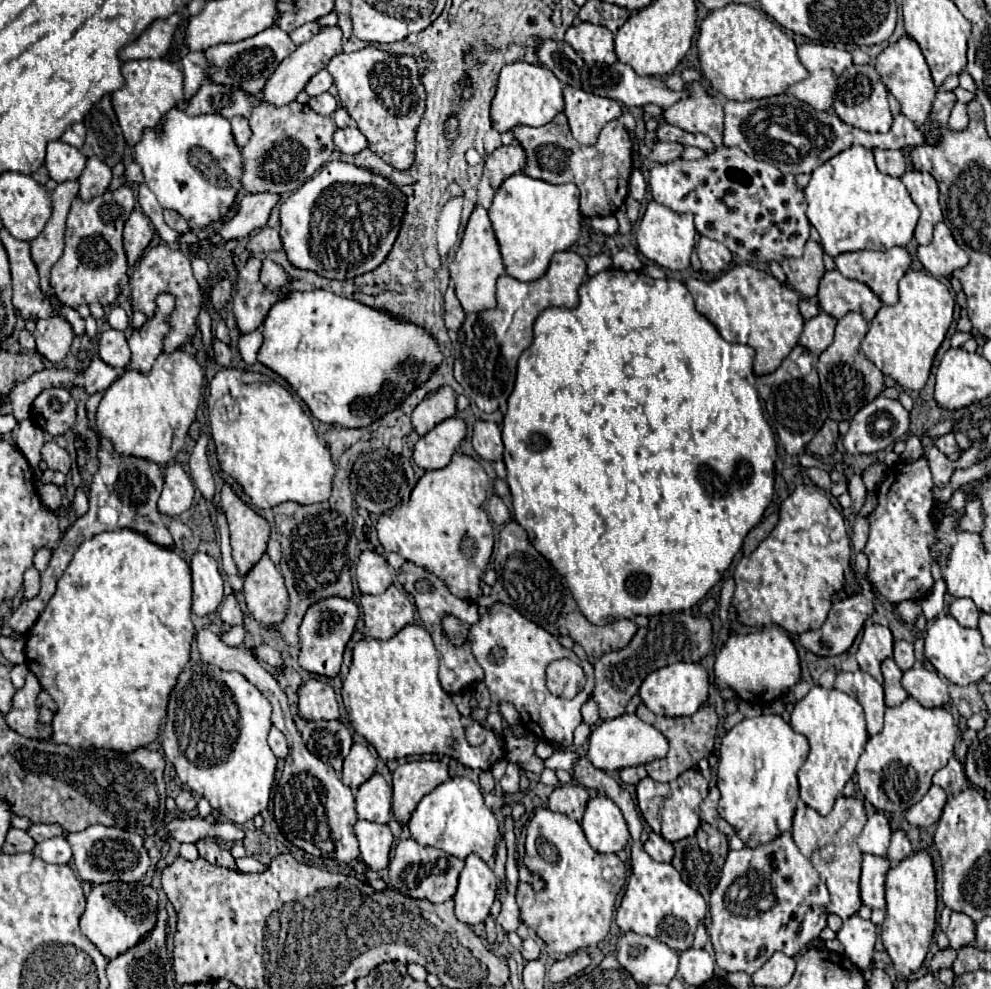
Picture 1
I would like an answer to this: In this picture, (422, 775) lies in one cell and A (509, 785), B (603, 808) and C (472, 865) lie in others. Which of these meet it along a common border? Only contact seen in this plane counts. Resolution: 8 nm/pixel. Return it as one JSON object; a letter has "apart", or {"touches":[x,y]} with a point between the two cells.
{"A":"apart","B":"apart","C":"apart"}

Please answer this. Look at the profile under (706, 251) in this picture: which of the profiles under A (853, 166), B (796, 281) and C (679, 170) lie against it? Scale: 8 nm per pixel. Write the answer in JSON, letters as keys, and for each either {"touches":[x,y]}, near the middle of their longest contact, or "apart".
{"A":"apart","B":"apart","C":{"touches":[718,242]}}

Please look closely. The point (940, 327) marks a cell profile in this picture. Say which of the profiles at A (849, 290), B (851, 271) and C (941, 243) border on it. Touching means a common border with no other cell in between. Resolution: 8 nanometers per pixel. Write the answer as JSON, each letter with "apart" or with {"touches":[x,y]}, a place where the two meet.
{"A":{"touches":[876,313]},"B":{"touches":[897,291]},"C":{"touches":[932,274]}}

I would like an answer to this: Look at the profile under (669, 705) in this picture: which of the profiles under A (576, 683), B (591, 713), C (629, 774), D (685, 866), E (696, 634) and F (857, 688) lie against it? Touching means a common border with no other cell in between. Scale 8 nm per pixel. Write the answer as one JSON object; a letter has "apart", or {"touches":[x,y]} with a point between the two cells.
{"A":"apart","B":"apart","C":"apart","D":"apart","E":{"touches":[665,666]},"F":"apart"}

